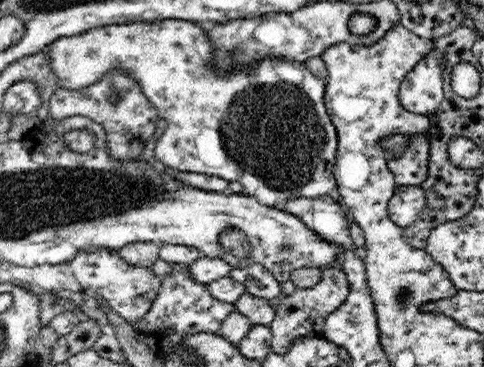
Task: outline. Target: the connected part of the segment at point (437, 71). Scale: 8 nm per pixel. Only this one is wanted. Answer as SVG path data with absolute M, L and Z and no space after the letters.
M433 47L433 51L405 76L400 85L400 102L406 110L427 116L443 103L445 63L444 53Z

